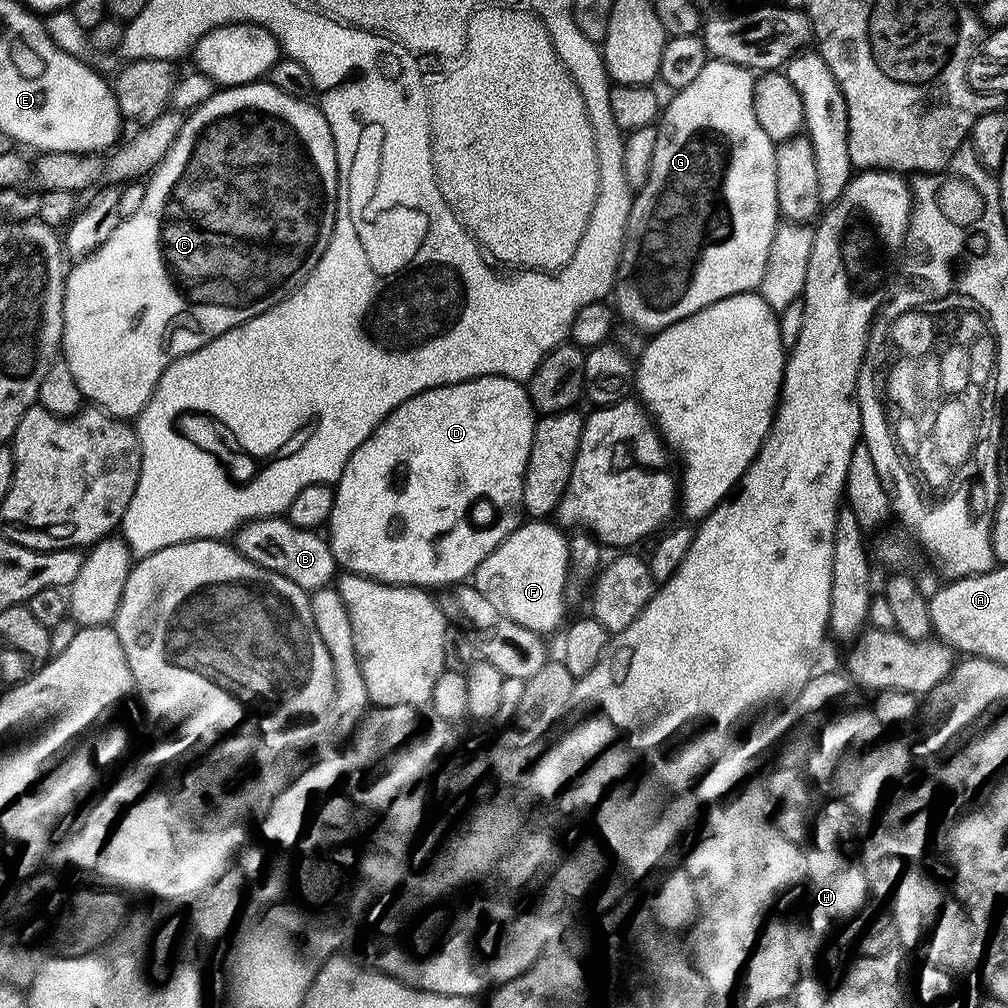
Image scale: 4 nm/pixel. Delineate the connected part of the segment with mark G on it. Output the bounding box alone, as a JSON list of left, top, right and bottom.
[614,59,780,330]

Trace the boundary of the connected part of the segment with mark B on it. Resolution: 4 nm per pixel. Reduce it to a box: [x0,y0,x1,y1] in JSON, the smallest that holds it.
[234,515,338,594]

